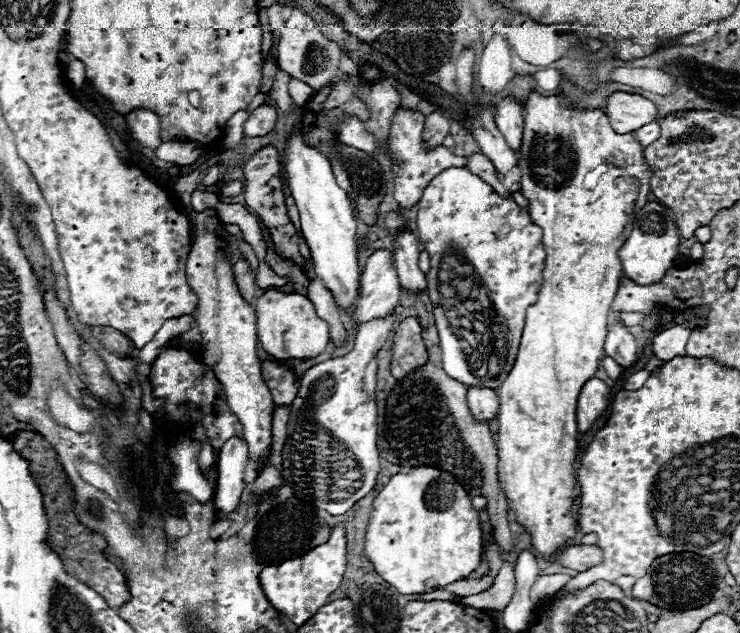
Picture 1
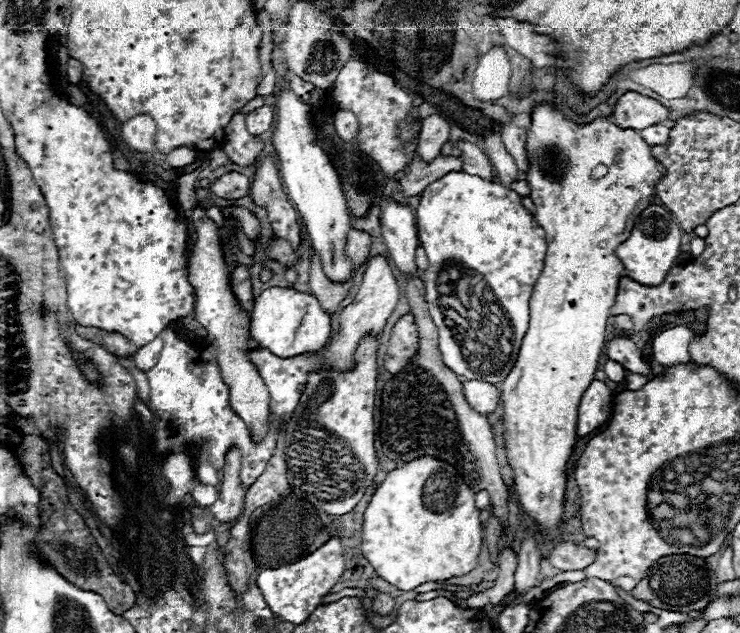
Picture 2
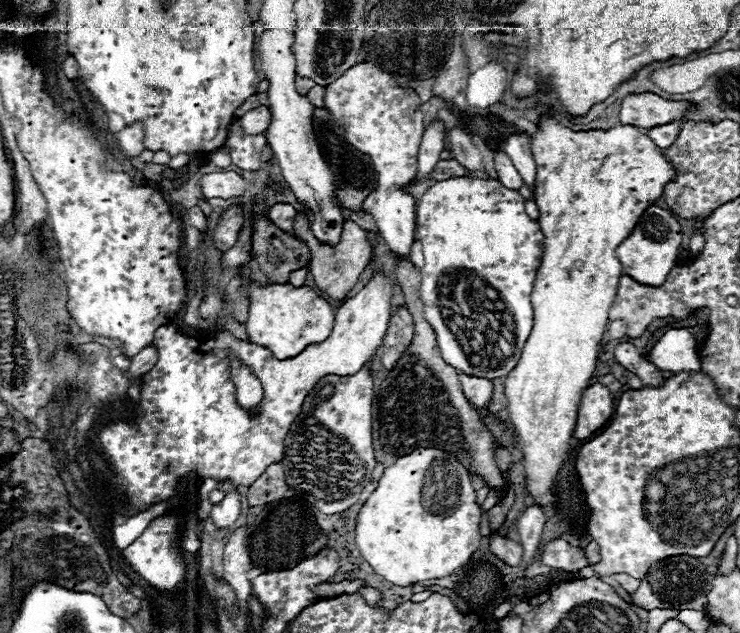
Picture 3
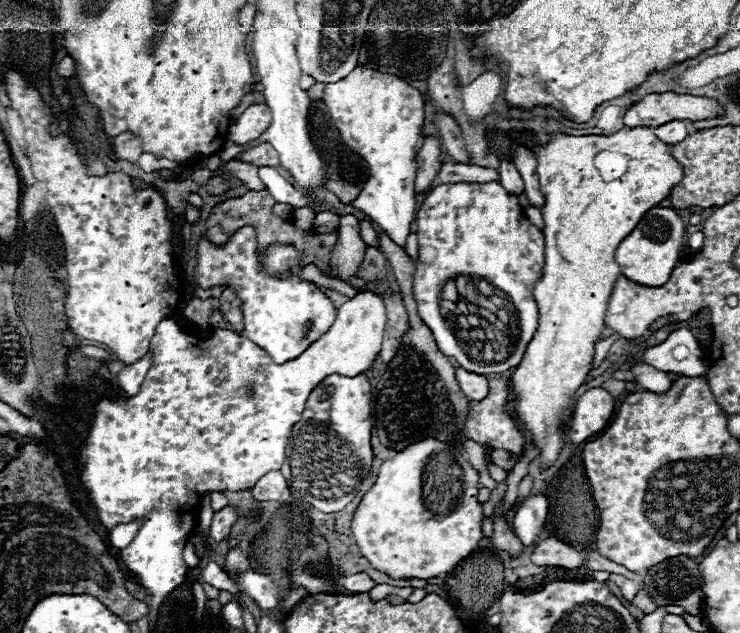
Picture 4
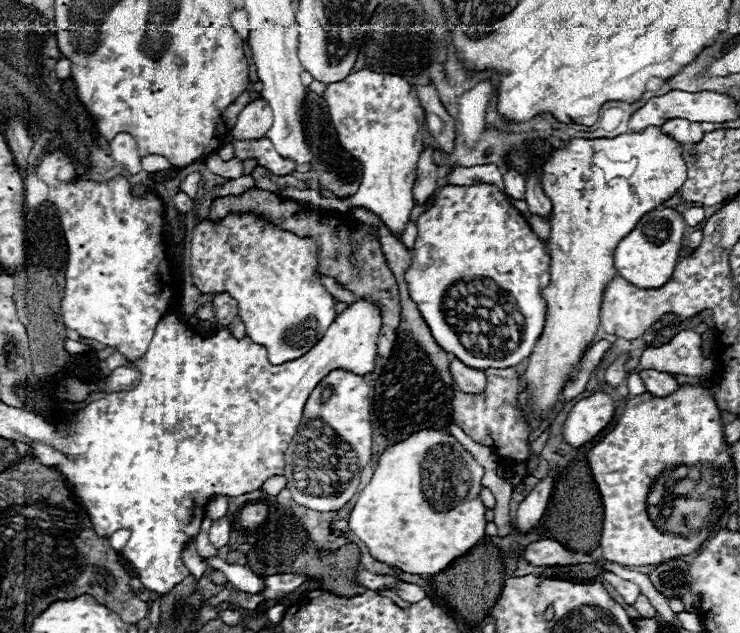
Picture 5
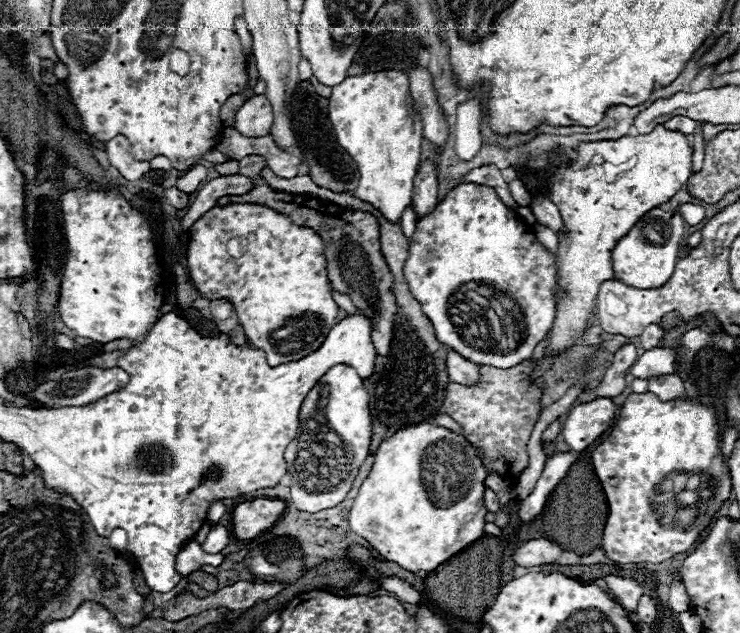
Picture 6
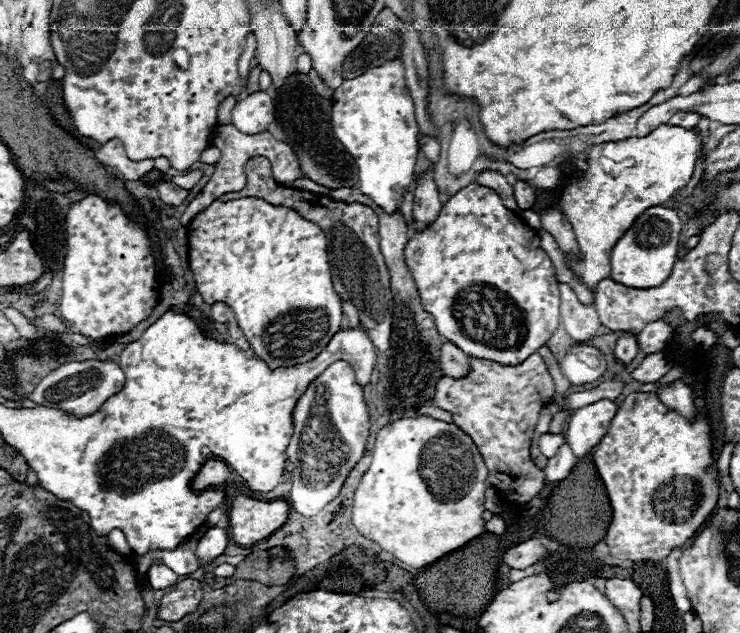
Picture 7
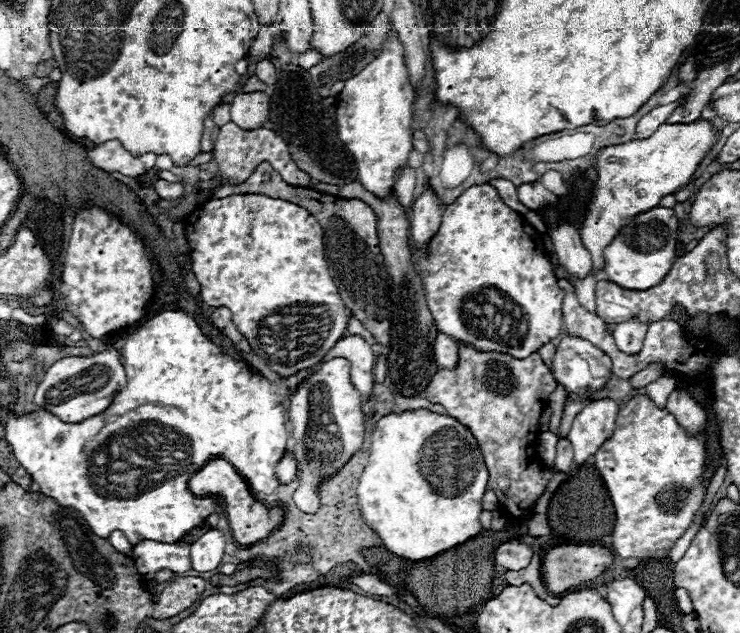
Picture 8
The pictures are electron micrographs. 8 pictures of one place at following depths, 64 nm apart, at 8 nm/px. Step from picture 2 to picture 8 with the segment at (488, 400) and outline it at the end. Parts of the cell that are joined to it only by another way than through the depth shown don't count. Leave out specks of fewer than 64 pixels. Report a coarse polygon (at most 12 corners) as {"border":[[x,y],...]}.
{"border":[[444,334],[436,338],[440,368],[458,366],[458,344]]}

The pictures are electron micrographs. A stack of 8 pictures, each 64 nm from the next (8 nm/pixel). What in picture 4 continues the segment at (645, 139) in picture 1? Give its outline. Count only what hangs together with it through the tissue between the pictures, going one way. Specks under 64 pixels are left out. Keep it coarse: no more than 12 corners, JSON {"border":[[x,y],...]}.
{"border":[[672,120],[654,128],[664,144],[678,144],[686,138],[686,124]]}

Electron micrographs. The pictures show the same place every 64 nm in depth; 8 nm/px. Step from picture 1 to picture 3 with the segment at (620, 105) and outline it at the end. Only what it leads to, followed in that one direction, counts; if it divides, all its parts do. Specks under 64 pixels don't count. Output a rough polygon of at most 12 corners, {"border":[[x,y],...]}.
{"border":[[628,94],[620,124],[654,128],[678,120],[688,104]]}

